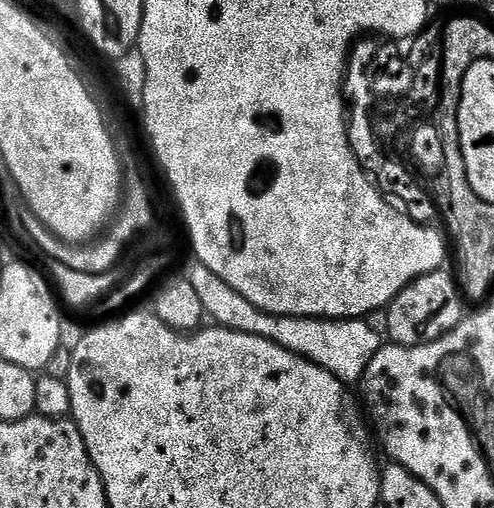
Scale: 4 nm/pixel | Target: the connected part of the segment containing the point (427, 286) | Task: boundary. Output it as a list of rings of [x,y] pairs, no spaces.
[[[438,269],[426,275],[420,275],[415,282],[408,283],[389,302],[387,308],[388,342],[399,347],[418,347],[448,335],[461,324],[466,314],[464,305],[466,306],[461,288],[450,272],[448,275],[445,269]]]

